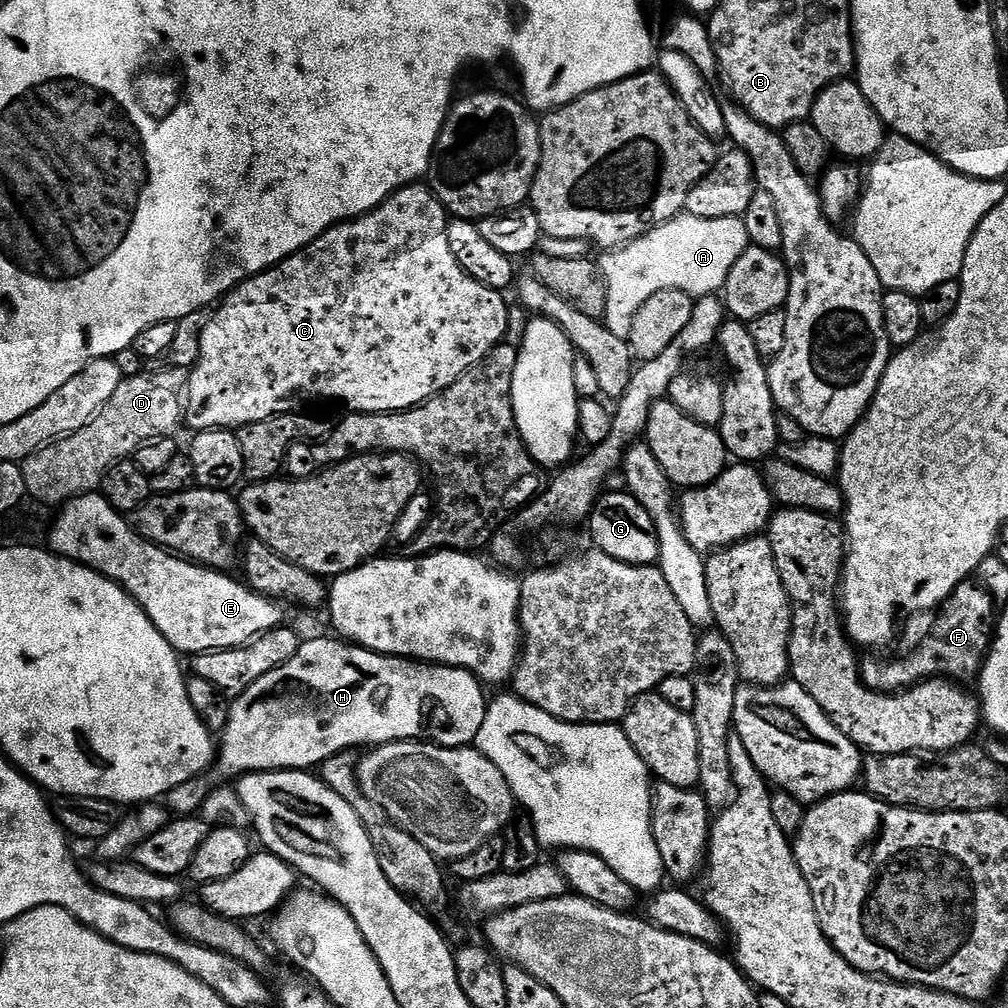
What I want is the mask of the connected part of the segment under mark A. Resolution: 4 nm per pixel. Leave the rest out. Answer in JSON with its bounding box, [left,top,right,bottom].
[598,214,749,340]

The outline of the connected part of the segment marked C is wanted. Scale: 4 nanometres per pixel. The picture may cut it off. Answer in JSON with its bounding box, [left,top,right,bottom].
[186,182,510,432]

